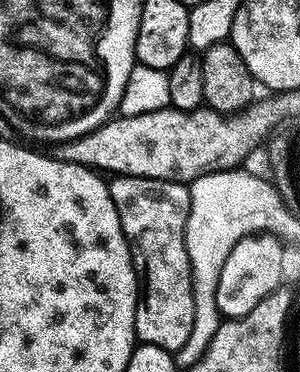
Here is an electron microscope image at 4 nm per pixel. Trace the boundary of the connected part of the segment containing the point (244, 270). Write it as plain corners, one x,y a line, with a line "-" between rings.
271,234
247,236
230,250
230,258
226,258
226,266
222,266
222,274
218,274
216,287
216,306
221,317
235,318
250,314
266,294
281,287
282,281
282,252
284,244

